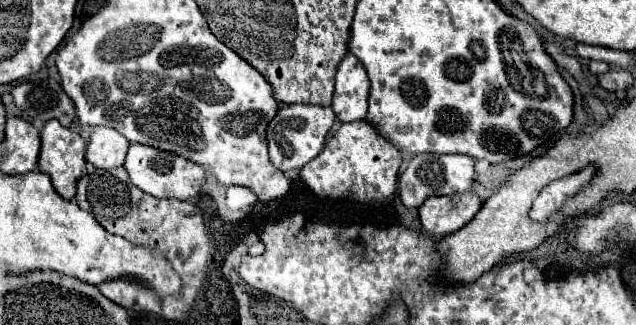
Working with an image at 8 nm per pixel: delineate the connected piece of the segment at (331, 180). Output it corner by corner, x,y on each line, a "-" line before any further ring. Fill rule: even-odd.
368,121
344,123
326,143
324,151
302,167
300,179
310,187
316,197
344,199
362,207
380,207
394,199
402,153

